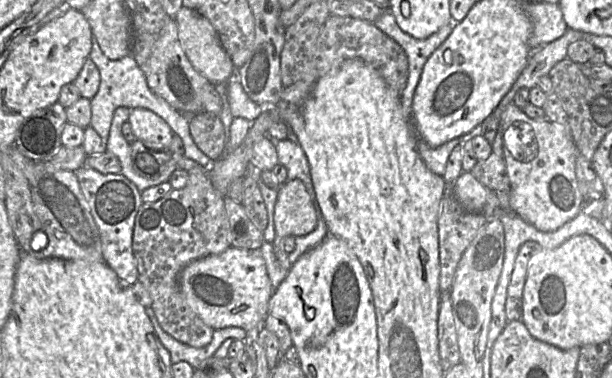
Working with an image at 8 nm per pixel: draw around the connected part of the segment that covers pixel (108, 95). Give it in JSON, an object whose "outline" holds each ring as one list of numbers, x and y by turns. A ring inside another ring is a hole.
{"outline":[[92,35,92,48,89,57,96,64,100,73,98,92,91,99,90,126,100,135,104,144,107,144,113,115,118,107,127,107,129,109,145,108,163,118,171,127,173,133,176,133,182,139,184,144,184,156,186,158,198,162,205,168,211,167,213,160,196,146,191,136,189,116,175,110,164,99,150,90,145,74,132,55,127,55,120,60,110,60,104,55,96,38]]}

